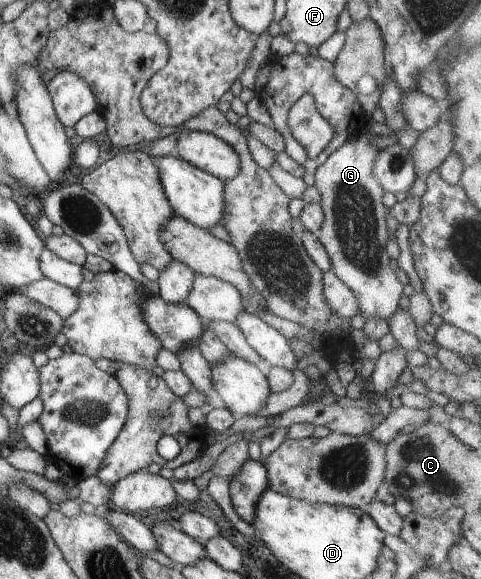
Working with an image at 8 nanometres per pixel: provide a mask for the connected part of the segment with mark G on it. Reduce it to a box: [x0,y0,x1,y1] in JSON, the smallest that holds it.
[315,126,404,319]

